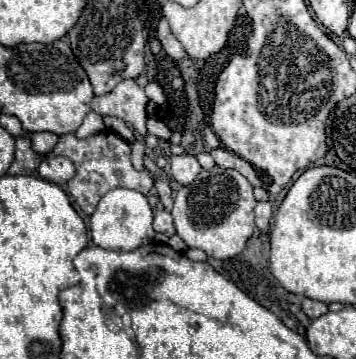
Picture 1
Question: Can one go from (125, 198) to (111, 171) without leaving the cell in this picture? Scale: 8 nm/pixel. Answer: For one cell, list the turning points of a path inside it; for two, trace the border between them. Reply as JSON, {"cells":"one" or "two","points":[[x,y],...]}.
{"cells":"two","points":[[90,215],[94,213],[100,199],[112,189],[117,189],[118,187],[135,189],[147,196]]}

